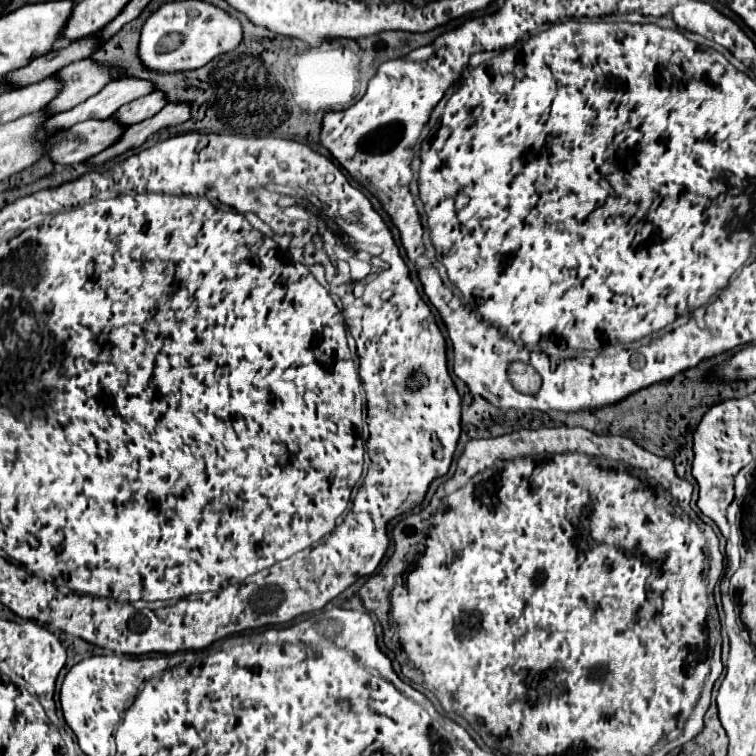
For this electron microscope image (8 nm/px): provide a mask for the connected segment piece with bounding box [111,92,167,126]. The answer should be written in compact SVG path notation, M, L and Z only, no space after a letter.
M151 92L147 96L141 96L125 106L121 106L111 118L117 118L117 124L121 124L121 126L131 126L131 124L147 120L149 116L155 116L165 104L167 104L167 100L165 100L163 92Z

